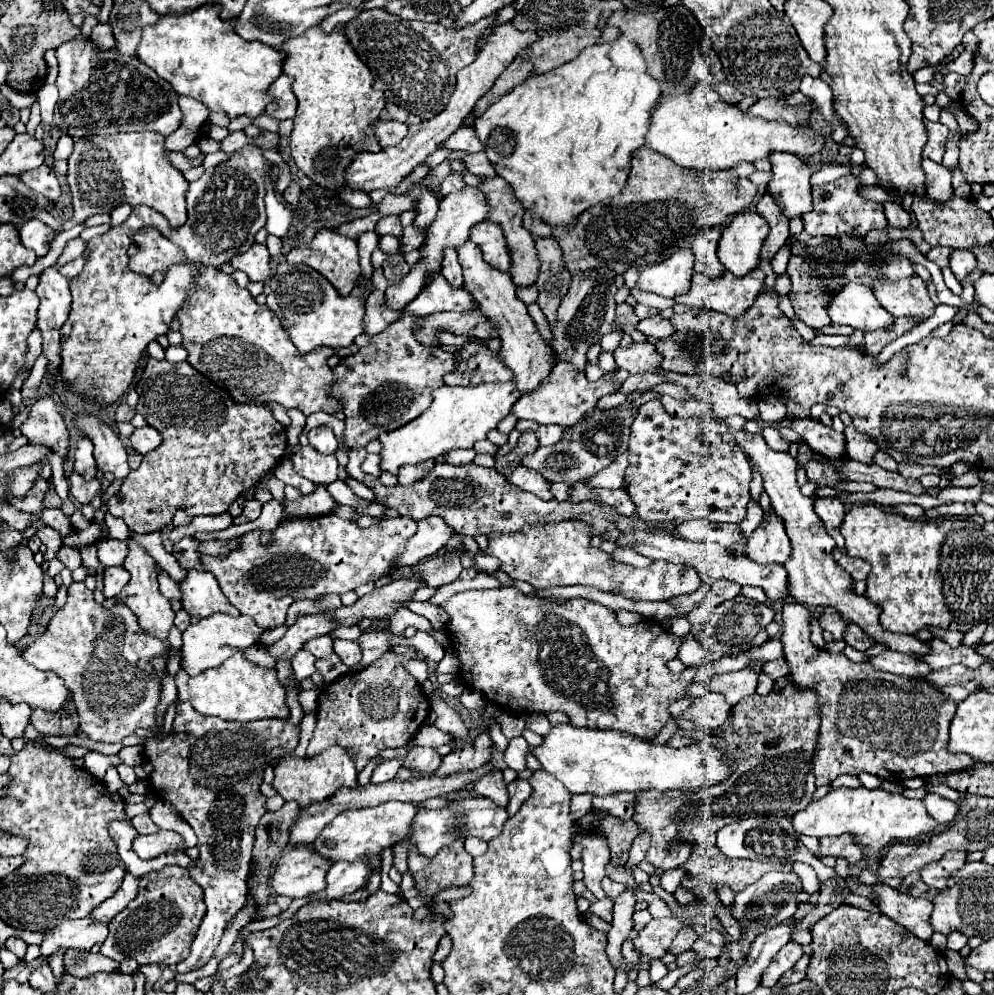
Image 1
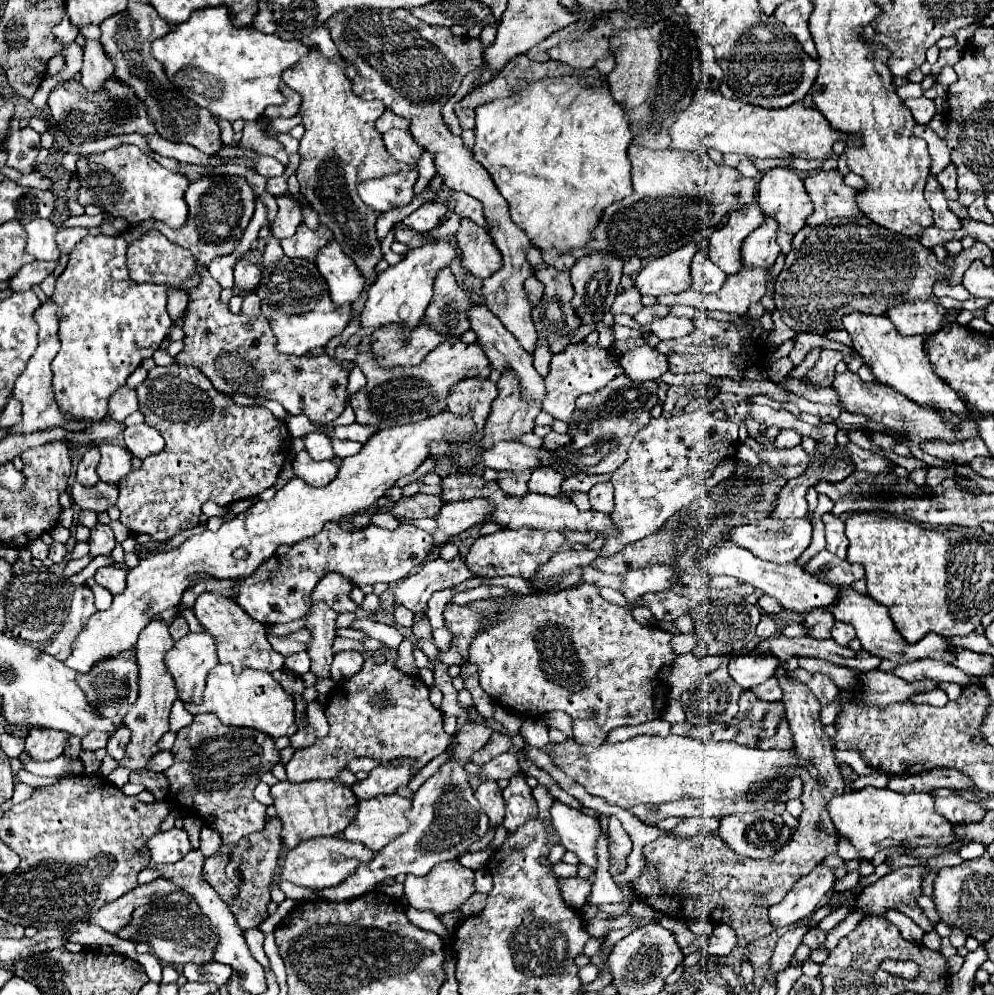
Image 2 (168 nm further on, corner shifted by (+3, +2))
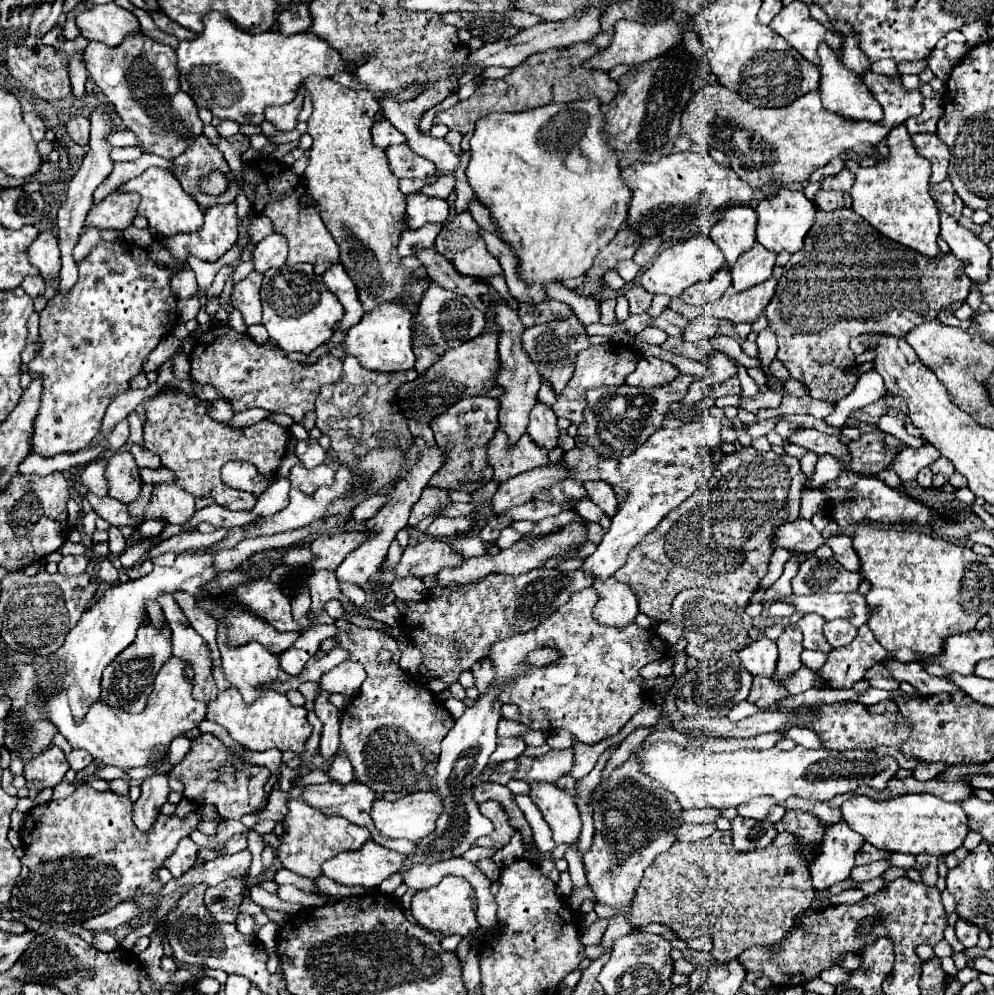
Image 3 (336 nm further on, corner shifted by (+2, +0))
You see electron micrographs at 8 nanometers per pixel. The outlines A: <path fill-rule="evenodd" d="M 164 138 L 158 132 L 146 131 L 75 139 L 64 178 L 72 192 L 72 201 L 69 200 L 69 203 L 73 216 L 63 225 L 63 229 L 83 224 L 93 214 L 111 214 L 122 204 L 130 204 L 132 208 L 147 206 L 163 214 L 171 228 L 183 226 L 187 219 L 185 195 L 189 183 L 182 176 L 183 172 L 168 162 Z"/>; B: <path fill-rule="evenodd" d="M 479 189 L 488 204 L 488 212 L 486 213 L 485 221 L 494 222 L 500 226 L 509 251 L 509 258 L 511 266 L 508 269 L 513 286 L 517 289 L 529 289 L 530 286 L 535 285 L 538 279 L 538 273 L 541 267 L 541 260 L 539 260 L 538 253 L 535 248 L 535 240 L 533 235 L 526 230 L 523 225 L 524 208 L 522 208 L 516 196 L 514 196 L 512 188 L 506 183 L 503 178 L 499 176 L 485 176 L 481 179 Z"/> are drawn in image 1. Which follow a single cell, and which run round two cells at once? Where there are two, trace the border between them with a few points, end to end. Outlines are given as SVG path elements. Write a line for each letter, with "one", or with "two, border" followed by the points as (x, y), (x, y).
A: one
B: one

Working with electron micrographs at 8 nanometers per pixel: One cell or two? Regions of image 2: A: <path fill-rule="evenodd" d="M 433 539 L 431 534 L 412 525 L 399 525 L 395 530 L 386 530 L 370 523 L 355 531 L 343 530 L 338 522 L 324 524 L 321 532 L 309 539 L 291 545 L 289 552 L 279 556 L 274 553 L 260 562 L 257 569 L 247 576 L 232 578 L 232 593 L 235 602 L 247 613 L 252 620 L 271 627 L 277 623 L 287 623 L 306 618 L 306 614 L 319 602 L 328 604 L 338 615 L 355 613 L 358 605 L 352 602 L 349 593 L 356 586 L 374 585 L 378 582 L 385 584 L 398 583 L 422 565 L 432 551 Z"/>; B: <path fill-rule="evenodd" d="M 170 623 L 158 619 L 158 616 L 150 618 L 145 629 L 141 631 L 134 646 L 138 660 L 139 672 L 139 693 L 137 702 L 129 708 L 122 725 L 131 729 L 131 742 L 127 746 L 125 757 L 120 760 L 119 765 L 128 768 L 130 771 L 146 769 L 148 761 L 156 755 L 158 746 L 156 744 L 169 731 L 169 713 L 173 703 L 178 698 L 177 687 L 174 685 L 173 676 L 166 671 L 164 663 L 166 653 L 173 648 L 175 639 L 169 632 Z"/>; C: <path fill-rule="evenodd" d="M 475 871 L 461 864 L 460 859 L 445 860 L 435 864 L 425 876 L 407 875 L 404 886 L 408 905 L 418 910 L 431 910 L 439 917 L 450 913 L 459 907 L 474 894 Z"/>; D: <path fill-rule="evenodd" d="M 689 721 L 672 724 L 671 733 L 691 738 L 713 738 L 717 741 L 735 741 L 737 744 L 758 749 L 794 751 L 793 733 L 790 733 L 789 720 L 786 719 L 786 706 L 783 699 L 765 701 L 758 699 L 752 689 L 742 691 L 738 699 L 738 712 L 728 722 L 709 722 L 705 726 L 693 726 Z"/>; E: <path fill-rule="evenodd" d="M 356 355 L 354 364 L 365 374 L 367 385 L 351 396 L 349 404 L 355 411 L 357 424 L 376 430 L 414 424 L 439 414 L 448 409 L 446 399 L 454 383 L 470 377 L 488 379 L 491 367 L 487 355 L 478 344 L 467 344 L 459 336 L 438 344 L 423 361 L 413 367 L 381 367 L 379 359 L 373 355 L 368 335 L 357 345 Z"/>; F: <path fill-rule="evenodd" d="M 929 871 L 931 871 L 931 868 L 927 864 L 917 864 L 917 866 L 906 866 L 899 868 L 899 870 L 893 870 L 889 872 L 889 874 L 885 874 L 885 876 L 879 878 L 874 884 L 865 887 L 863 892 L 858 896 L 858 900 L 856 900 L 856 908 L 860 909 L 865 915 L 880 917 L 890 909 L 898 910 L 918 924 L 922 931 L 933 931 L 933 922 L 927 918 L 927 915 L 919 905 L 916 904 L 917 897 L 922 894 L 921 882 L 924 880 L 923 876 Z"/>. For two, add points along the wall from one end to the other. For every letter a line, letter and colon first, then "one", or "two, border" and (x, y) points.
A: two, border (353, 587), (342, 575), (336, 572), (327, 573), (312, 590), (309, 597), (311, 607)
B: one
C: one
D: one
E: one
F: one

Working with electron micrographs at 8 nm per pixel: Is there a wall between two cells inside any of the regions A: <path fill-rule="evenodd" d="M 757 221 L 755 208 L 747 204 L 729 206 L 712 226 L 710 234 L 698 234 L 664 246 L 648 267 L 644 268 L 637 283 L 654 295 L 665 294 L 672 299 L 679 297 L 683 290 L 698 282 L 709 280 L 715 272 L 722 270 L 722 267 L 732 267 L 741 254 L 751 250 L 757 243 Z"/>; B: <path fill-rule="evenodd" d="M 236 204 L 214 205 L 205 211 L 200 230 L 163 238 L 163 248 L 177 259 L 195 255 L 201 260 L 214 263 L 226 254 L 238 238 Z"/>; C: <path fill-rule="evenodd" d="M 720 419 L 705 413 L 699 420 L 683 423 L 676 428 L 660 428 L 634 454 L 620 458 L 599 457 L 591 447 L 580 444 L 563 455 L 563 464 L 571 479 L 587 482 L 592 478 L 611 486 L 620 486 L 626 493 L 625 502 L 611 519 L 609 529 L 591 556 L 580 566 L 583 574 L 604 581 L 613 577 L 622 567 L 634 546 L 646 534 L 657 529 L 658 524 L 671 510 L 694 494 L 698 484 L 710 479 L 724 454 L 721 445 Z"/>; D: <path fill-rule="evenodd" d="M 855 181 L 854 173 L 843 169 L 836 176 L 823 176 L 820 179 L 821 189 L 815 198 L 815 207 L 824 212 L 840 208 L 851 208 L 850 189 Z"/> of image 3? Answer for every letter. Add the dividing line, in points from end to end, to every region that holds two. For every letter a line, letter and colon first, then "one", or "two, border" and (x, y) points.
A: two, border (709, 234), (713, 243), (721, 251), (727, 266)
B: one
C: one
D: two, border (820, 189), (841, 190), (848, 193)

